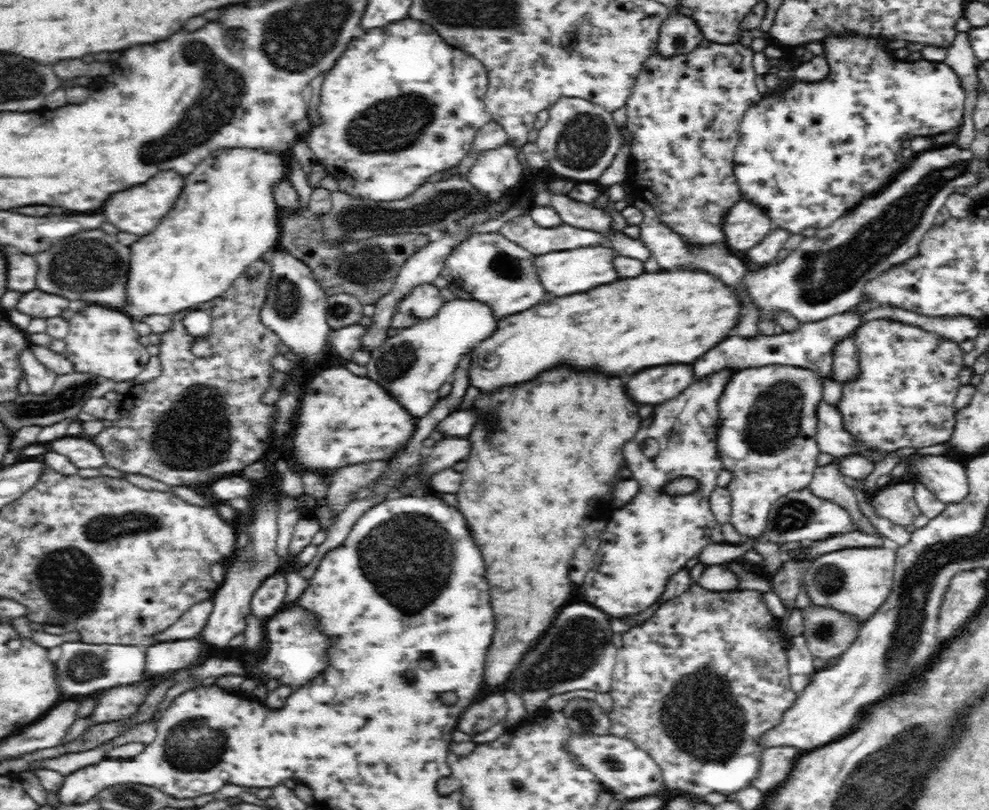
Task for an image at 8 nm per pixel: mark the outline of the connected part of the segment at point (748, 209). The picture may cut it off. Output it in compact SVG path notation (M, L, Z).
M741 199L725 214L722 233L731 252L746 252L760 244L770 232L769 218L752 203Z

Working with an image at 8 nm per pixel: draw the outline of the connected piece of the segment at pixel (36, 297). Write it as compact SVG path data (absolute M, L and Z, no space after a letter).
M32 290L28 294L22 294L22 300L18 300L16 310L22 314L28 314L31 318L60 317L64 310L68 309L69 300L56 298L50 294L44 294L40 290Z

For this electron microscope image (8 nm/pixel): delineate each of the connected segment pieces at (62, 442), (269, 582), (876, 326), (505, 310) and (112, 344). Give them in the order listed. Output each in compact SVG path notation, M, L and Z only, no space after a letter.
M60 438L44 445L46 452L56 452L70 458L78 468L104 468L108 466L105 454L100 452L101 446L88 442L84 438Z
M276 572L272 576L268 576L260 588L253 591L251 597L251 611L254 615L266 619L282 611L284 608L291 606L288 601L288 582L286 582L286 574L284 572Z
M871 320L858 326L852 337L859 352L861 375L854 382L842 384L843 397L837 404L847 419L847 426L863 442L883 447L883 450L898 450L908 446L919 449L938 443L947 445L955 424L953 402L963 385L961 370L965 353L960 346L899 320Z
M500 231L470 234L464 239L453 247L440 270L440 276L448 282L447 287L456 299L480 302L496 318L516 314L549 299L533 272L534 254L526 248L510 241Z
M88 304L67 321L70 332L64 340L67 344L64 354L78 372L96 374L115 384L122 384L144 372L146 364L150 362L150 352L140 343L140 335L134 329L134 322L118 309Z

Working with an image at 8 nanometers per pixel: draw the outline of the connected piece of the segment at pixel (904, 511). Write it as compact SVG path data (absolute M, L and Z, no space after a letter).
M901 482L887 485L870 496L870 504L886 518L892 519L897 525L910 524L912 518L919 513L914 503L914 483Z

